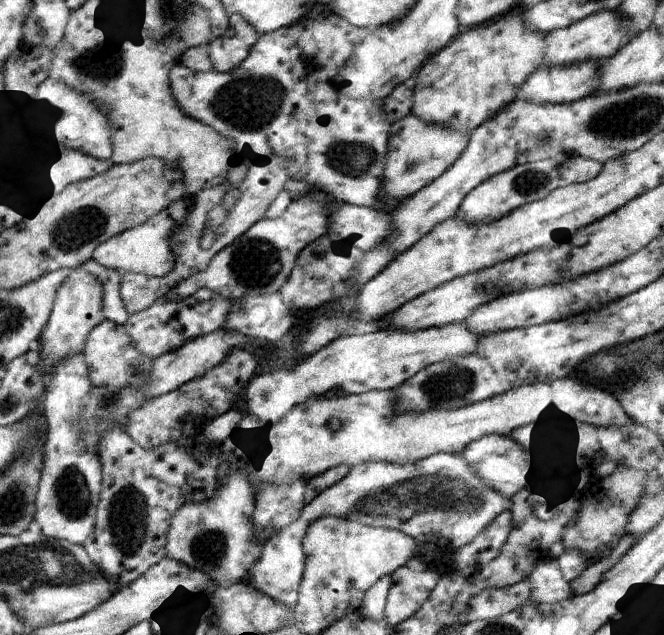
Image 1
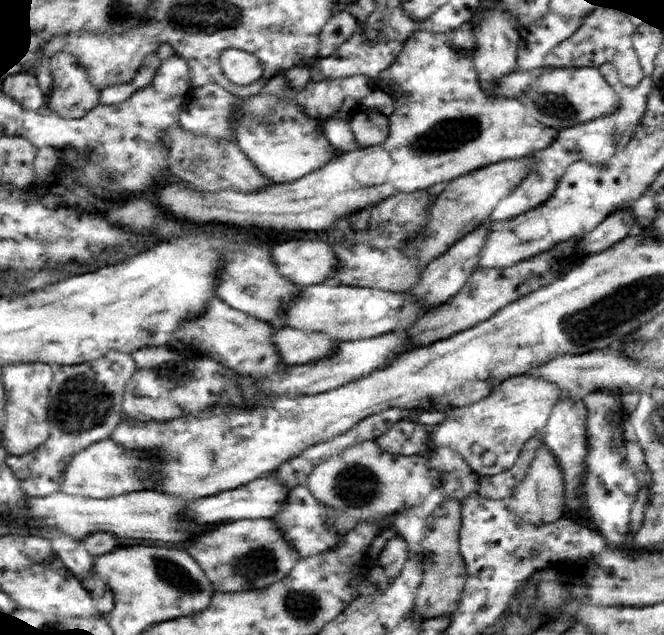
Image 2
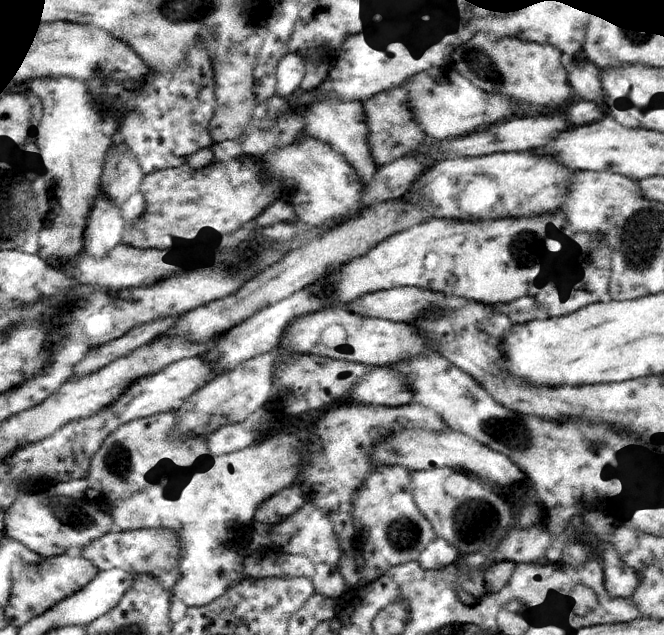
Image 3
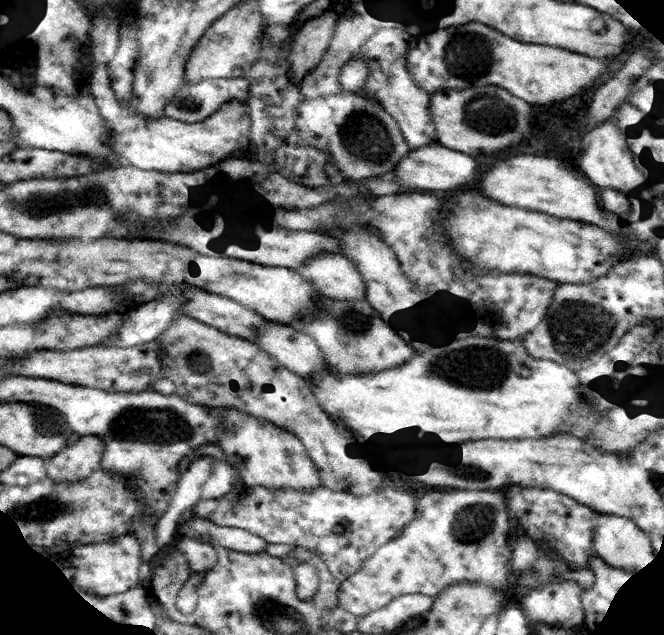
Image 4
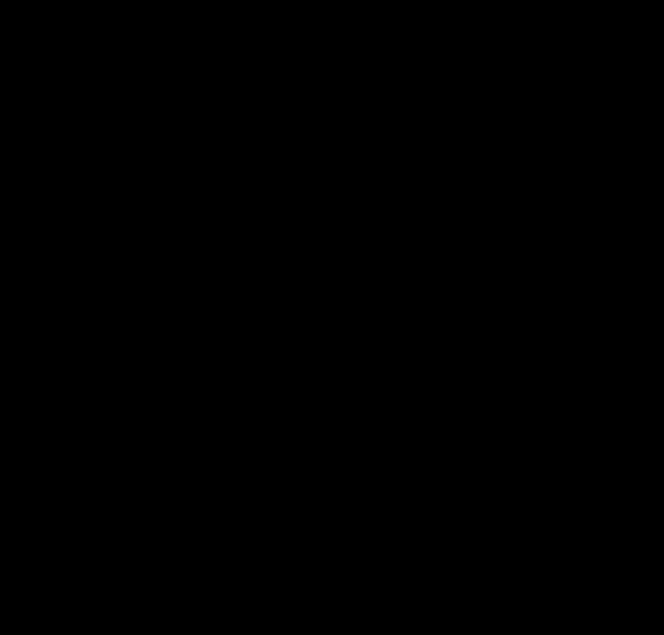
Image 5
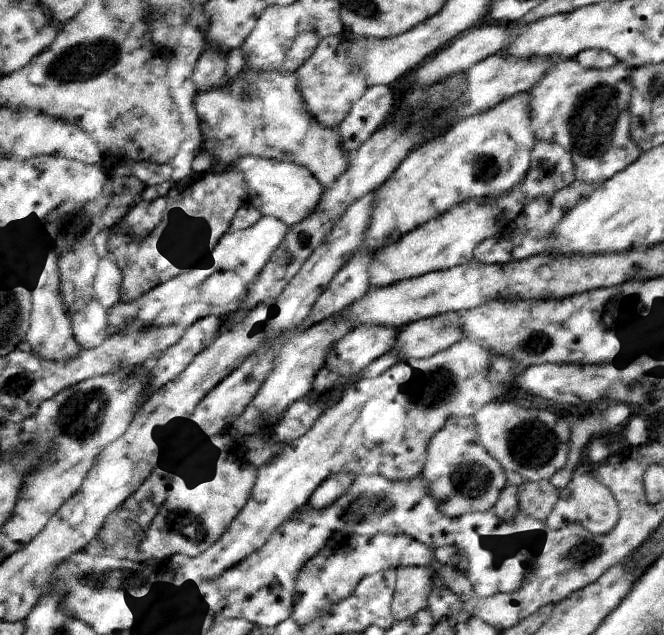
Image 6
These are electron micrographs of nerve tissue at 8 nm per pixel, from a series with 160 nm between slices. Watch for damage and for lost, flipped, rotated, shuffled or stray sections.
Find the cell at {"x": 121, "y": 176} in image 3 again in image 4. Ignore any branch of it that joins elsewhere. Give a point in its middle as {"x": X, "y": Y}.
{"x": 231, "y": 47}

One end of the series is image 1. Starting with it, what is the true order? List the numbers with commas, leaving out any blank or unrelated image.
1, 6, 3, 2, 4

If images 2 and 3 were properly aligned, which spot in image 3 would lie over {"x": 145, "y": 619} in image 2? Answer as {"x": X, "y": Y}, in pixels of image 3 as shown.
{"x": 532, "y": 41}

